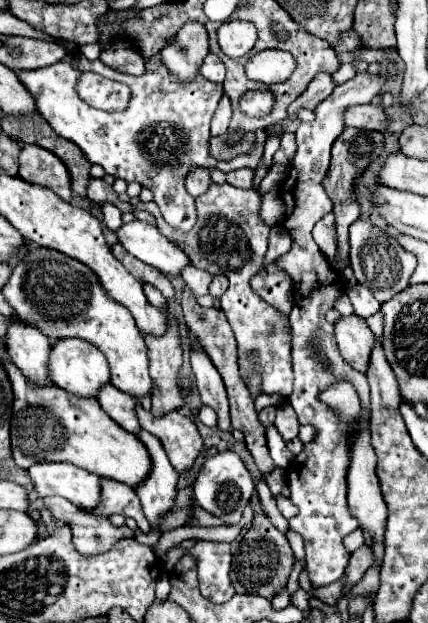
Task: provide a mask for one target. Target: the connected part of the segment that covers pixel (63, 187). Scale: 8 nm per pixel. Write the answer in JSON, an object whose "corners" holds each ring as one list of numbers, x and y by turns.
{"corners":[[22,145,18,163,20,163,18,169,20,179,52,189,60,199,72,201,68,169,64,167,64,163,60,163,60,159,56,159,56,155,36,145]]}

